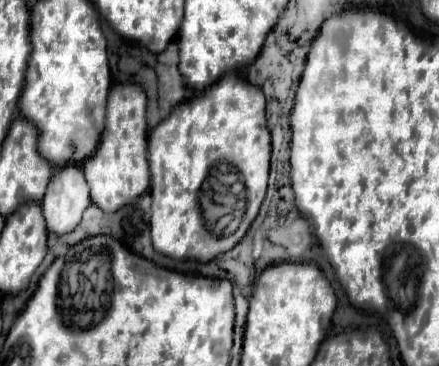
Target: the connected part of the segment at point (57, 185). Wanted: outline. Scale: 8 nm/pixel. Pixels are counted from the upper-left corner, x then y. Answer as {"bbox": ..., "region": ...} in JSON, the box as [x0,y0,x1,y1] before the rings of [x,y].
{"bbox":[43,166,91,234],"region":[[[79,166],[53,168],[53,176],[43,198],[47,230],[55,234],[71,232],[89,204],[91,198],[83,170]]]}

